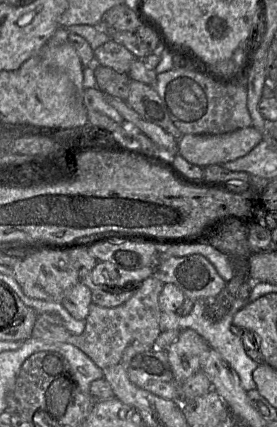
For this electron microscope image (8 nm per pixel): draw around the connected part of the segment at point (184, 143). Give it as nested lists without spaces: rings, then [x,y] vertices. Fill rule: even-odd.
[[[253,126],[224,134],[184,134],[177,141],[177,153],[205,167],[240,158],[261,141],[261,132]]]

